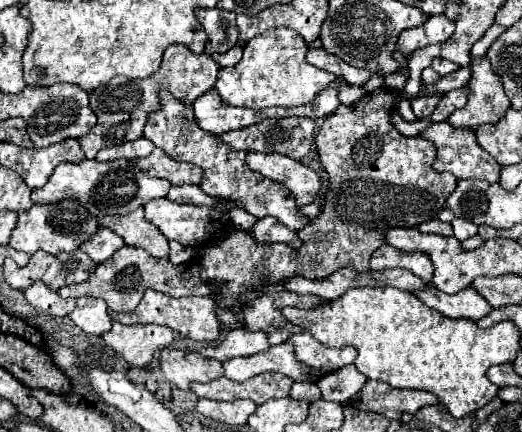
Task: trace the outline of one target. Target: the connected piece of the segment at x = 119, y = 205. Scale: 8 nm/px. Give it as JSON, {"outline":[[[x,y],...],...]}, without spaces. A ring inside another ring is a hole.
{"outline":[[[82,160],[80,164],[60,164],[46,186],[32,190],[32,200],[36,204],[50,204],[56,202],[64,196],[76,196],[80,204],[86,208],[92,208],[96,216],[106,216],[106,214],[124,214],[130,212],[132,208],[144,206],[152,198],[162,198],[170,190],[170,182],[162,178],[150,178],[148,174],[140,172],[134,162],[128,160],[112,160],[112,162],[96,162],[96,160]]]}

